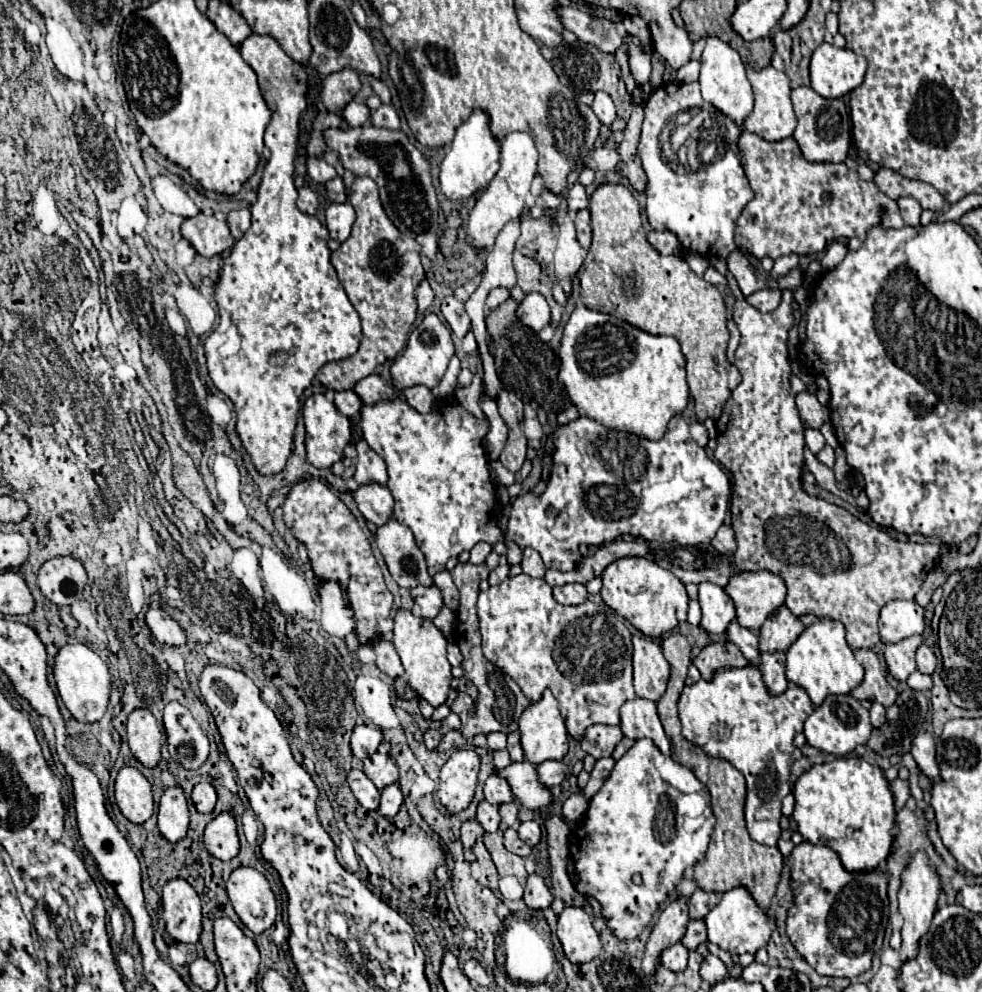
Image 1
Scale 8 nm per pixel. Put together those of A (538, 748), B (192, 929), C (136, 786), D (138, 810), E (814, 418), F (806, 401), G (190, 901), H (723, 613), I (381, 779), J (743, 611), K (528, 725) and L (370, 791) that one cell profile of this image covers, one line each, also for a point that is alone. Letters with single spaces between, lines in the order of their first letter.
A K
B G
C D
E F
H
I
J
L

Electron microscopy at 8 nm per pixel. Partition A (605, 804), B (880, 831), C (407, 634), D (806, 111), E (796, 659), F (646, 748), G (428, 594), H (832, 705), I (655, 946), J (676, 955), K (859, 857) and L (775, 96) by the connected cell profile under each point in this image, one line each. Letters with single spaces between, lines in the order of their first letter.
A F
B K
C
D
E
G
H
I
J
L

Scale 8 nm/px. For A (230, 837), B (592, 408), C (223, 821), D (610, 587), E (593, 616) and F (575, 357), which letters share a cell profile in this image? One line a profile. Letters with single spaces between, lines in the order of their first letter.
A C
B F
D
E

